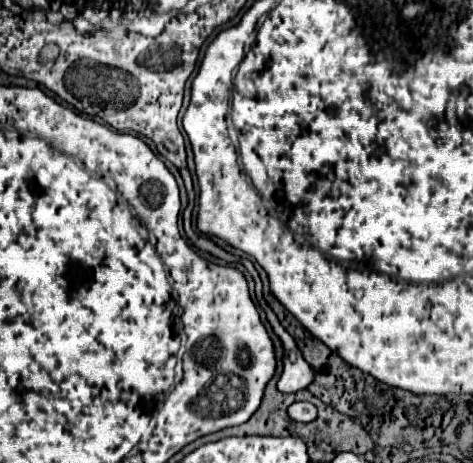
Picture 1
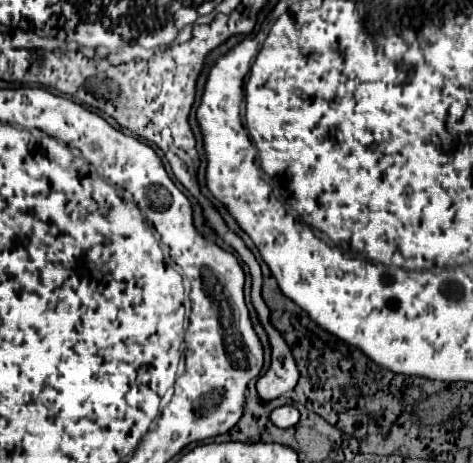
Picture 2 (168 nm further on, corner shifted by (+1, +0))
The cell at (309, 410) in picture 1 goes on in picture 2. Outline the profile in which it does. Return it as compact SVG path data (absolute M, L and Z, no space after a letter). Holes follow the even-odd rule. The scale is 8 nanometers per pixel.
M281 406L269 414L269 420L279 428L293 428L299 422L299 412L293 406Z

